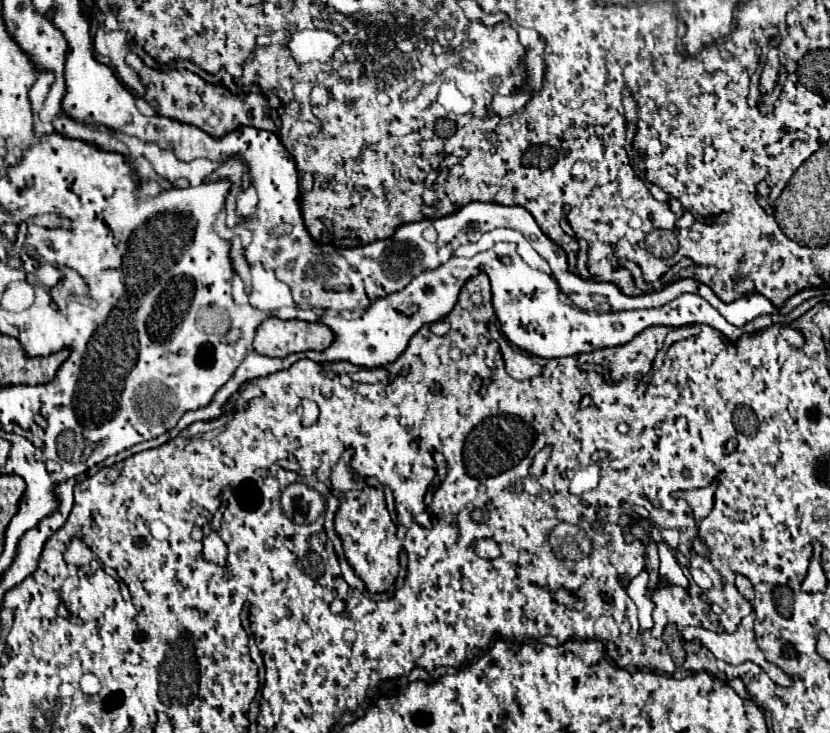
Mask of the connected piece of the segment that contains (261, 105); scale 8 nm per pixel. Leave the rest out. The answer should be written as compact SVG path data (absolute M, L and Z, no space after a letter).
M129 52L125 62L137 72L137 76L141 78L143 86L145 86L145 100L147 104L159 114L159 116L167 116L171 120L179 120L183 124L195 124L197 128L203 128L209 136L225 136L227 132L241 128L241 126L251 126L251 128L259 128L259 130L269 130L269 132L277 132L275 122L271 120L271 110L267 106L267 98L261 94L229 94L223 86L215 86L215 84L207 84L203 78L199 78L197 74L189 72L189 70L157 70L157 68L149 68L137 54Z

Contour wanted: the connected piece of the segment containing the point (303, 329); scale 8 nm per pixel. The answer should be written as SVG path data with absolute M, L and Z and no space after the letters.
M269 316L255 330L253 348L257 354L285 358L293 352L325 350L333 342L333 332L323 324L303 320L279 320Z

